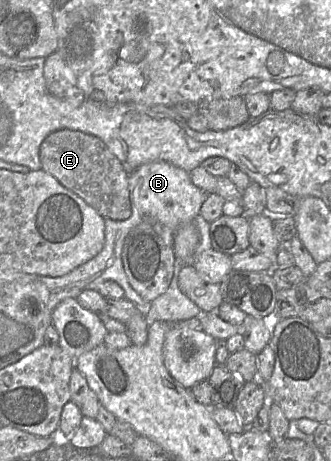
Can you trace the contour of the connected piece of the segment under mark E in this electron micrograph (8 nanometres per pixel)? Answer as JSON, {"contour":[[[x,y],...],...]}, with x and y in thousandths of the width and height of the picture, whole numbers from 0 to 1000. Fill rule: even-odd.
{"contour":[[[169,282],[130,304],[121,349],[127,369],[245,427],[311,473],[378,477],[396,469],[390,377],[296,297],[227,282]]]}

